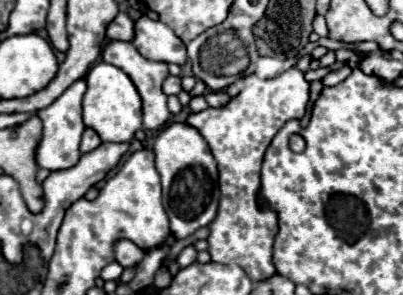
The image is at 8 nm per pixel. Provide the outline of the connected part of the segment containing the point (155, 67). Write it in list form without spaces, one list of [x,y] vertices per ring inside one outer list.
[[[112,41],[106,45],[106,49],[102,51],[102,61],[112,63],[116,67],[120,67],[136,85],[142,103],[144,103],[144,129],[160,129],[168,119],[170,119],[170,111],[166,107],[166,95],[162,91],[162,83],[168,77],[168,65],[166,63],[158,63],[158,61],[148,61],[146,57],[142,57],[138,53],[138,49],[132,43],[126,41]]]

